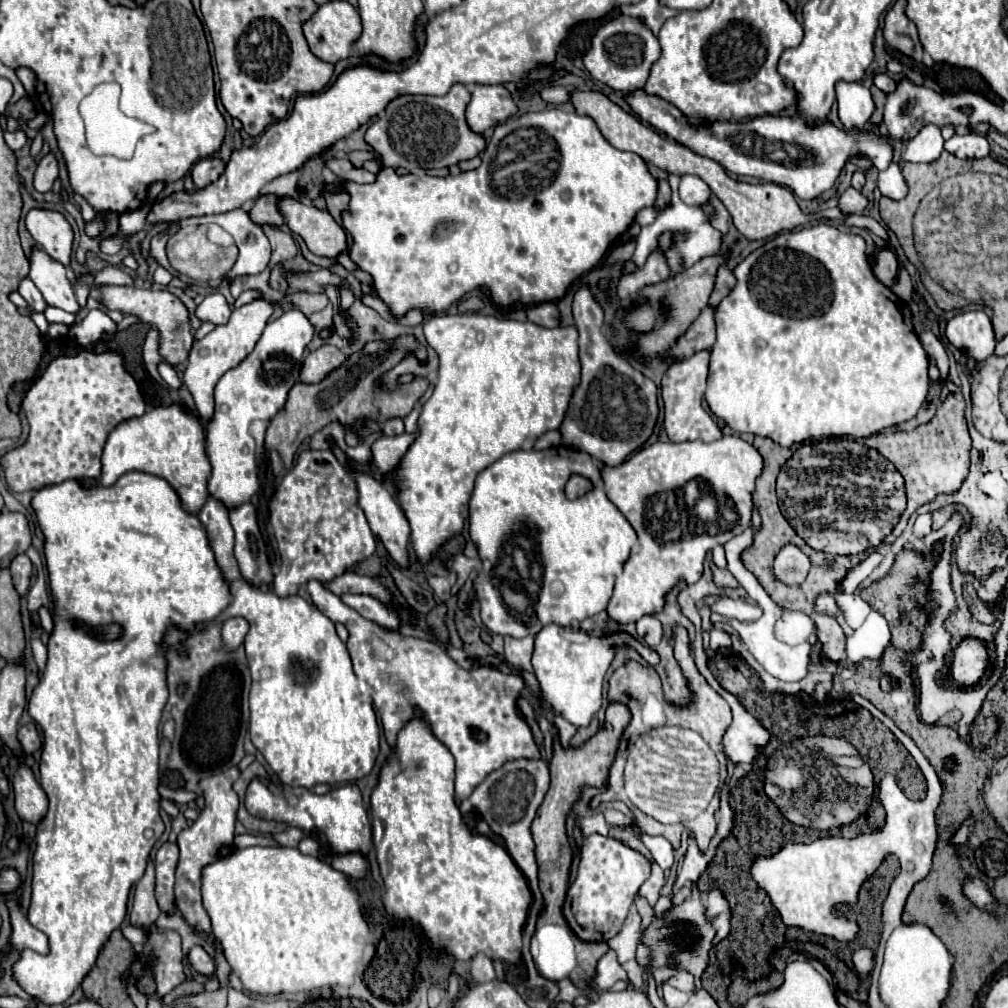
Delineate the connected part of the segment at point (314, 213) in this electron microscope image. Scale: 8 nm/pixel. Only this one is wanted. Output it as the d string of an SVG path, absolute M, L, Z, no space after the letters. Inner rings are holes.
M282 197L280 211L286 225L306 241L314 255L336 259L340 253L348 253L346 231L328 211L308 207L294 197Z

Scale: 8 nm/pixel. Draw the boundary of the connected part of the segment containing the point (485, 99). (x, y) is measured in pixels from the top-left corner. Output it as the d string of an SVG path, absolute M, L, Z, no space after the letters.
M476 85L466 109L466 121L472 131L484 133L514 113L518 113L518 105L504 85Z

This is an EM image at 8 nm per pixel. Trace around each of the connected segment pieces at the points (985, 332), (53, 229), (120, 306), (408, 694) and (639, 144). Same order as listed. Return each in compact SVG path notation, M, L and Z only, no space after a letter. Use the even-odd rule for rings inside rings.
M966 311L948 320L946 339L976 361L984 361L994 353L994 333L986 311Z
M32 209L26 217L26 227L54 261L60 261L66 269L70 267L74 233L60 213Z
M100 285L100 287L94 287L96 293L98 293L98 301L106 307L106 309L116 309L116 311L122 311L124 315L134 315L138 317L140 321L152 325L158 329L160 333L160 343L158 343L158 351L160 355L164 357L166 363L170 365L180 365L180 363L186 363L188 359L188 345L192 349L192 343L194 343L194 337L192 333L188 331L188 309L184 307L184 303L168 293L168 291L152 291L152 289L138 289L138 287L132 287L132 285L122 285L122 287L116 287L116 285Z
M310 581L308 583L308 593L312 597L312 603L322 613L326 613L328 619L332 619L334 623L346 625L346 629L350 633L350 639L348 639L346 645L348 645L348 653L350 653L352 663L354 663L354 673L356 673L358 679L364 679L374 691L372 693L374 709L382 719L386 741L394 743L398 731L412 717L424 717L428 721L428 725L432 727L434 735L454 755L454 759L456 759L456 801L458 803L468 799L472 795L472 791L480 785L480 781L484 781L484 777L488 773L500 769L500 765L504 765L504 761L514 761L514 759L520 759L520 757L540 759L540 749L532 739L532 731L530 731L528 723L520 717L518 707L516 707L516 699L518 699L520 691L524 689L524 681L518 673L508 673L506 675L492 665L462 669L438 645L434 645L430 641L422 641L422 639L414 639L414 637L404 637L396 631L386 631L386 629L378 627L376 623L364 619L354 609L344 605L338 595L328 593L328 589L324 589L320 581ZM470 727L480 727L482 731L486 731L488 741L484 741L484 743L474 741L472 735L470 735Z
M574 91L572 95L572 107L576 113L580 115L588 115L592 117L602 135L620 151L632 151L636 155L640 155L646 163L654 163L656 167L660 167L662 171L670 173L670 175L698 175L702 181L706 181L706 185L712 189L712 193L724 203L724 207L728 209L728 213L732 215L732 221L736 225L736 229L748 239L748 241L758 241L758 239L770 239L776 237L782 231L792 231L808 221L814 221L816 215L806 215L800 211L794 193L782 185L776 183L758 183L758 185L750 185L750 183L742 183L742 181L734 181L732 177L726 175L724 167L708 157L702 157L698 153L694 153L692 149L662 139L656 131L648 129L646 125L642 125L634 115L622 111L618 105L614 105L610 99L606 99L600 93L592 93L592 91Z

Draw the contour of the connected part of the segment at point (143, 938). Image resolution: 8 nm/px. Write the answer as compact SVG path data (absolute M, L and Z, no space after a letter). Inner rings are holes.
M128 925L122 928L122 933L132 943L137 953L141 953L144 945L149 941L148 933L140 927Z

